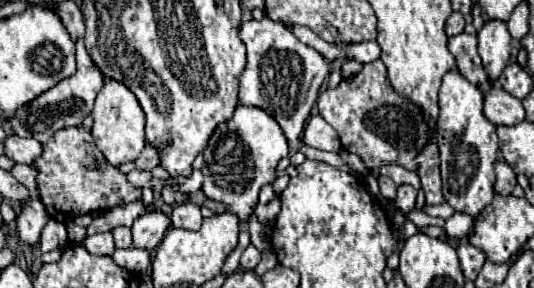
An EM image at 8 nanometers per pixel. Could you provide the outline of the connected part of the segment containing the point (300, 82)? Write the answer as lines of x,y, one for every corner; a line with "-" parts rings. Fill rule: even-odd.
270,18
250,20
240,26
240,38
248,48
248,64
240,76
240,102
262,108
284,130
290,154
302,146
304,124
318,98
318,90
330,72
330,64
320,52
302,44
288,26

